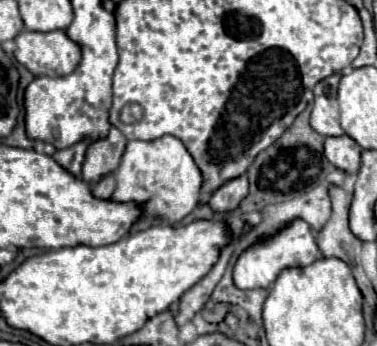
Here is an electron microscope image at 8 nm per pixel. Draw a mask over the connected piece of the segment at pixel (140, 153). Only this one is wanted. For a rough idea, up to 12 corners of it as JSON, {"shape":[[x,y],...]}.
{"shape":[[177,137],[129,141],[115,203],[181,223],[201,171]]}

